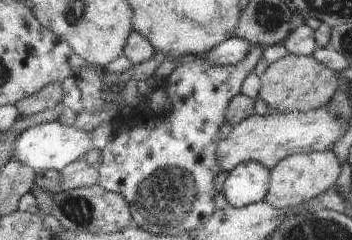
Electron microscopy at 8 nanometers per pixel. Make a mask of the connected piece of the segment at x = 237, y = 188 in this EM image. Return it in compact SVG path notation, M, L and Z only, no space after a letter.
M249 161L228 173L222 193L230 205L243 208L264 201L271 185L271 169L260 162Z

